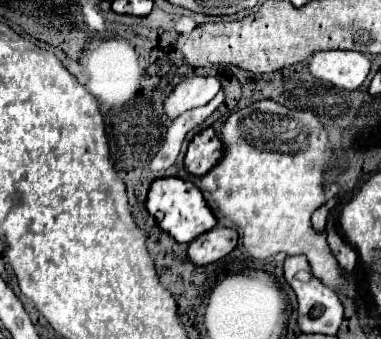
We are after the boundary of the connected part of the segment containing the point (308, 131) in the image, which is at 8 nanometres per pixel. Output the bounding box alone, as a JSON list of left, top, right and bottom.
[199,99,353,297]

